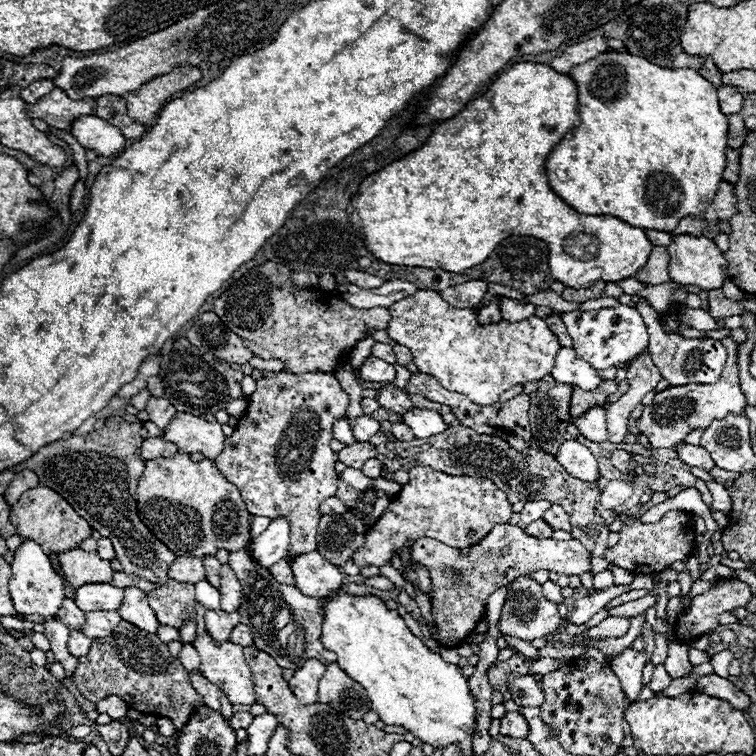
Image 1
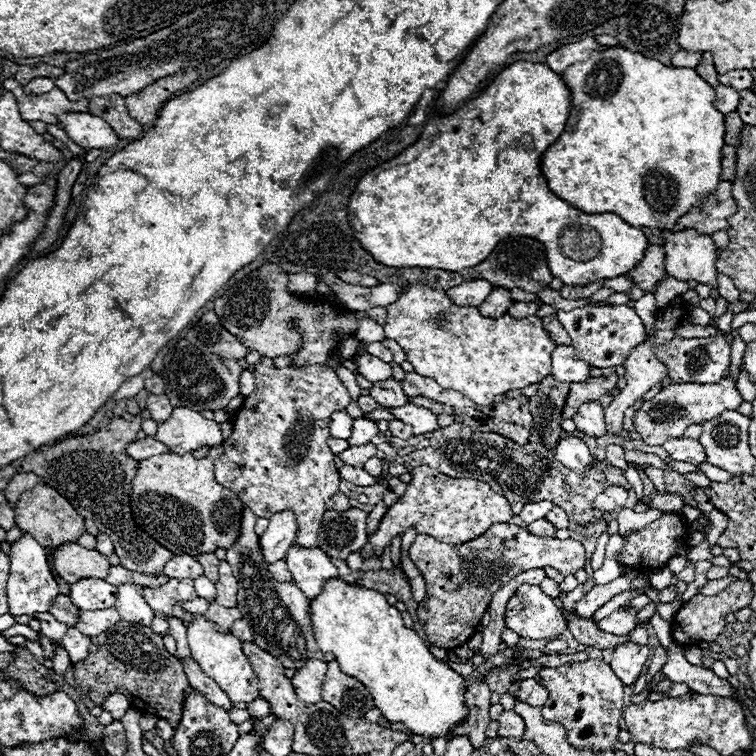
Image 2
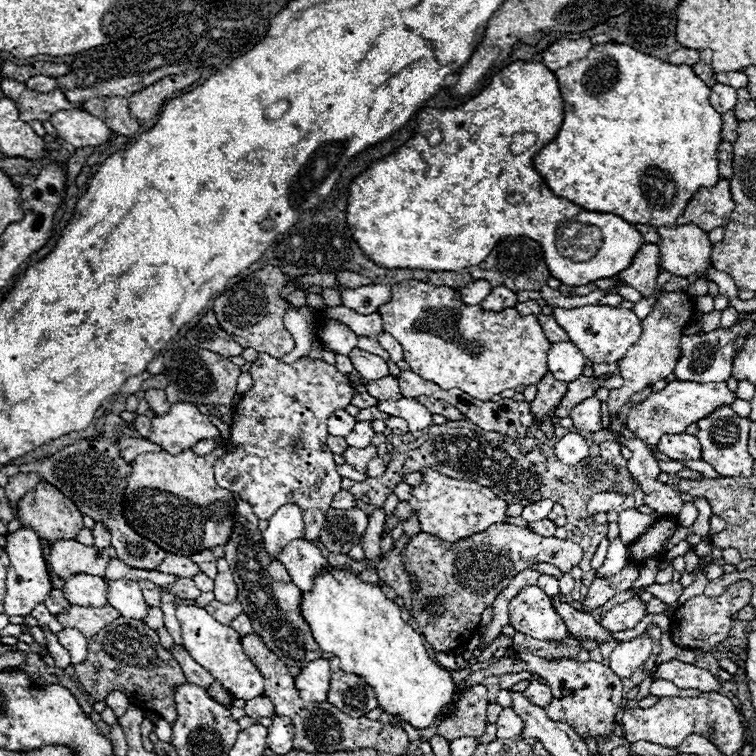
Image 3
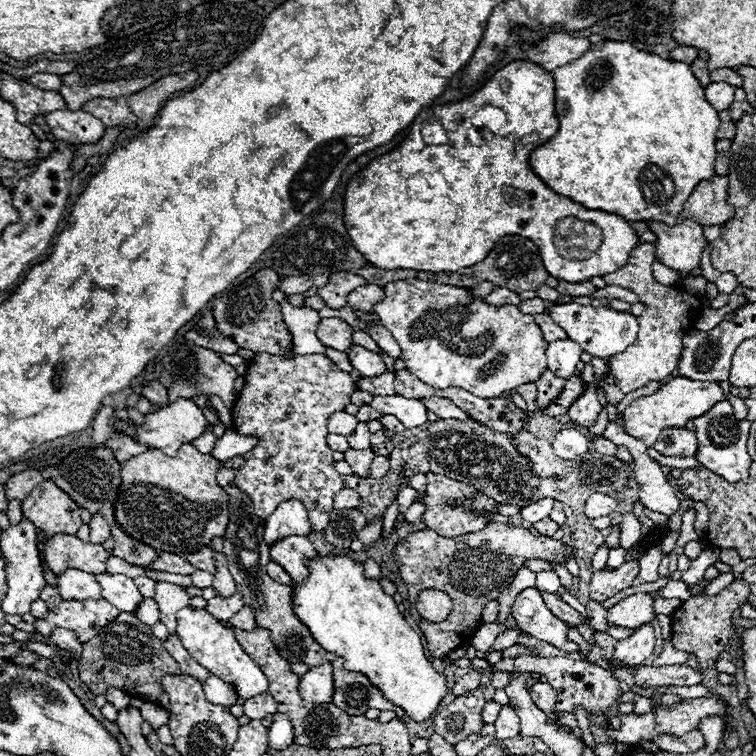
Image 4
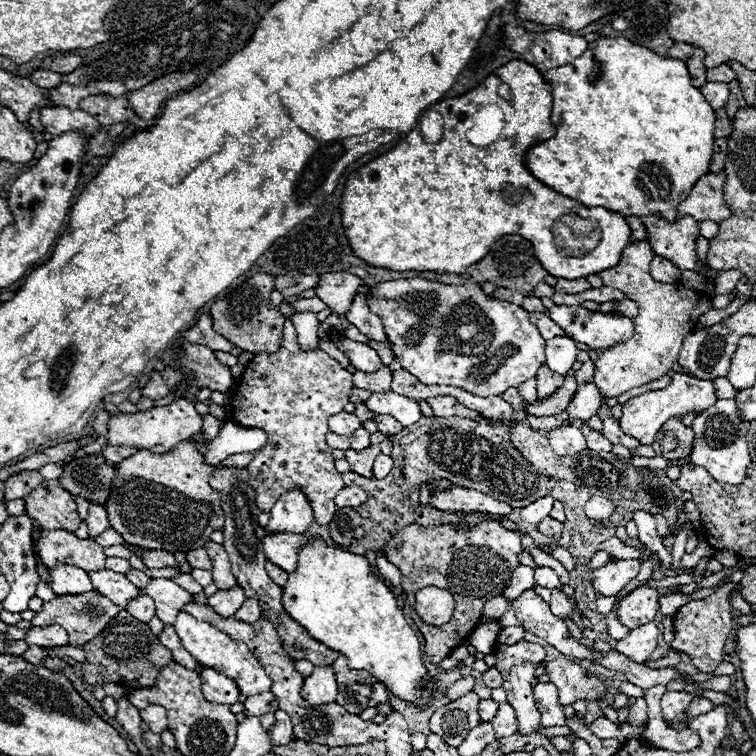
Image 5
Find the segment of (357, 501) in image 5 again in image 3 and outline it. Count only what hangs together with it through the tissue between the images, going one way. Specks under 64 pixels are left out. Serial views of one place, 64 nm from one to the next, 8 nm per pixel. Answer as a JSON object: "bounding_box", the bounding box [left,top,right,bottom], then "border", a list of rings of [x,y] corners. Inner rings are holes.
{"bounding_box":[332,490,356,510],"border":[[[340,490],[332,498],[332,508],[336,508],[336,510],[348,510],[352,506],[356,506],[356,498],[350,492],[346,492],[346,490]]]}

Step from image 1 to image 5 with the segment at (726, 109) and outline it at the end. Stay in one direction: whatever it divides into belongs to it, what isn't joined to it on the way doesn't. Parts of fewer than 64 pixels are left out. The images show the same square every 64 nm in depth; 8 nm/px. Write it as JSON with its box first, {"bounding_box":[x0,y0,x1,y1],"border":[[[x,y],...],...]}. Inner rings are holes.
{"bounding_box":[702,82,730,108],"border":[[[706,82],[702,88],[704,98],[712,104],[712,108],[724,108],[730,98],[730,86],[726,82]]]}

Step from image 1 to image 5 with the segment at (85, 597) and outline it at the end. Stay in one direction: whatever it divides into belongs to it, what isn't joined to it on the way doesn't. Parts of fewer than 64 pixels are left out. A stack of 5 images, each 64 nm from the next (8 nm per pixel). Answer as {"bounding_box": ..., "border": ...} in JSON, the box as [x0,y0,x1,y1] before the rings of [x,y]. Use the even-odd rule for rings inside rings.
{"bounding_box":[50,566,94,596],"border":[[[56,566],[50,570],[50,588],[64,596],[64,594],[84,594],[84,592],[90,592],[94,590],[92,582],[90,582],[90,576],[88,572],[76,568],[76,566]]]}

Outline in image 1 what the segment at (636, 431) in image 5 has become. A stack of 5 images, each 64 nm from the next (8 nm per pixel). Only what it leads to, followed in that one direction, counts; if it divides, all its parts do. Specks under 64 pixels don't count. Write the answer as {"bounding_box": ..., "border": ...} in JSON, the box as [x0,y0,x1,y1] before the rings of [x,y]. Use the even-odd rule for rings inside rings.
{"bounding_box":[638,338,748,448],"border":[[[722,338],[722,344],[728,350],[728,364],[722,378],[716,384],[686,384],[670,386],[664,392],[656,394],[650,406],[644,406],[642,418],[638,420],[640,432],[648,438],[654,448],[672,448],[686,438],[688,432],[696,428],[708,428],[712,420],[722,420],[728,414],[744,416],[748,400],[740,390],[740,372],[738,372],[738,344],[730,338]]]}

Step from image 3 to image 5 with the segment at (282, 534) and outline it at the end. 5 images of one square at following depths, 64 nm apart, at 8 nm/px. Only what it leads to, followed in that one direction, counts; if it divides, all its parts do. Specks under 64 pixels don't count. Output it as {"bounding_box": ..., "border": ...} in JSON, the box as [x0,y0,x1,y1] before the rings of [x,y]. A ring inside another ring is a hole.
{"bounding_box":[266,490,312,534],"border":[[[292,490],[284,494],[270,512],[270,522],[266,526],[266,534],[272,532],[292,532],[304,534],[312,524],[312,508],[306,496],[300,490]]]}

